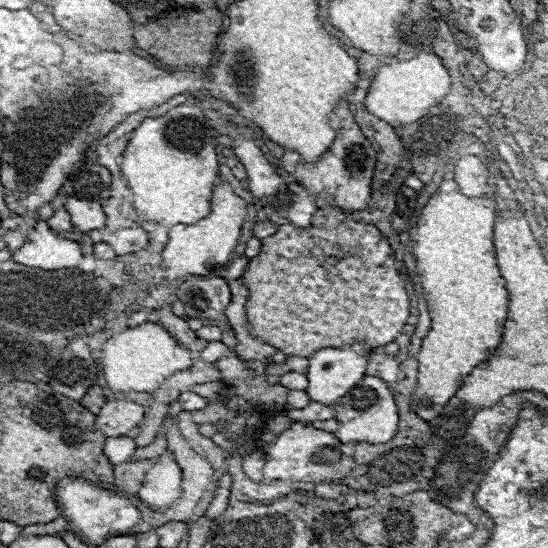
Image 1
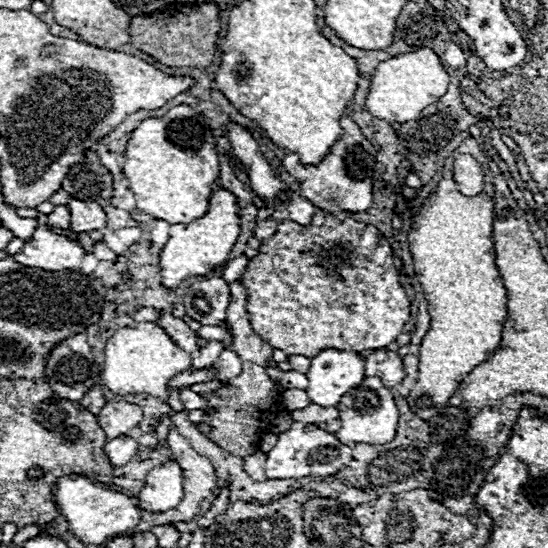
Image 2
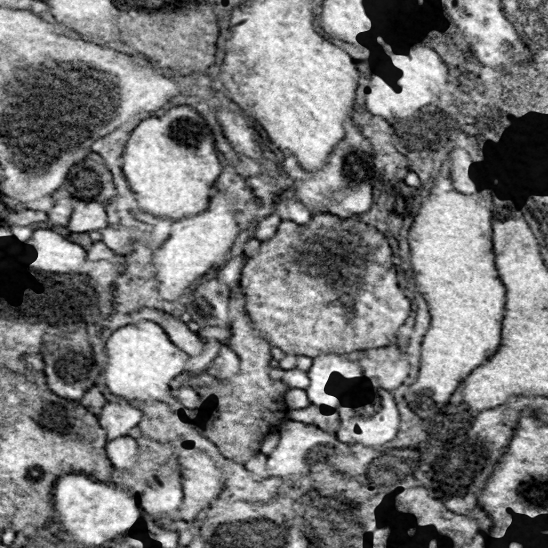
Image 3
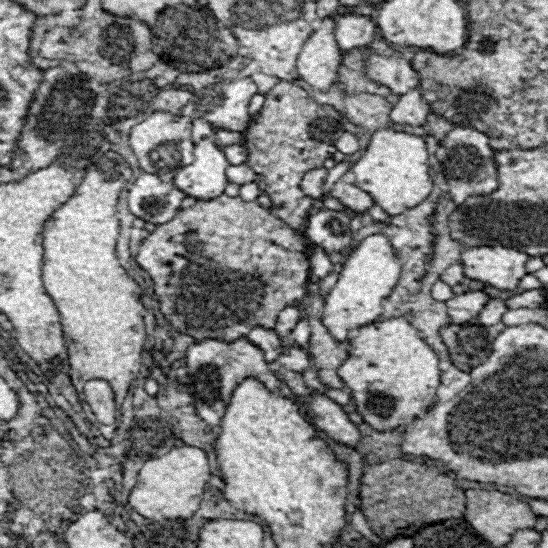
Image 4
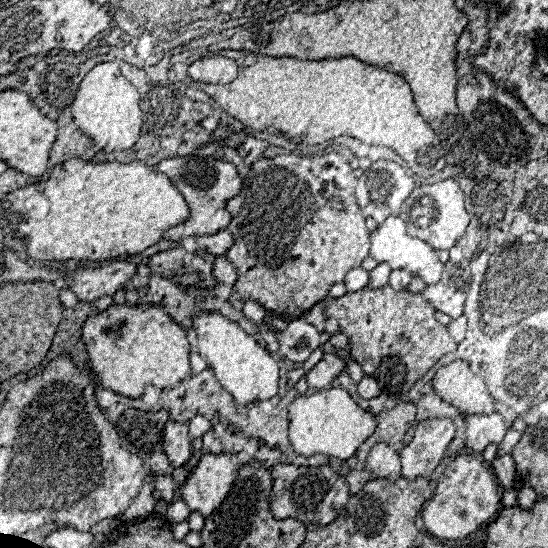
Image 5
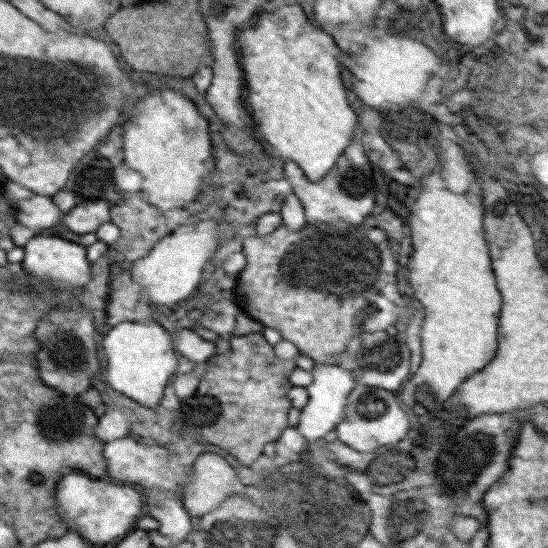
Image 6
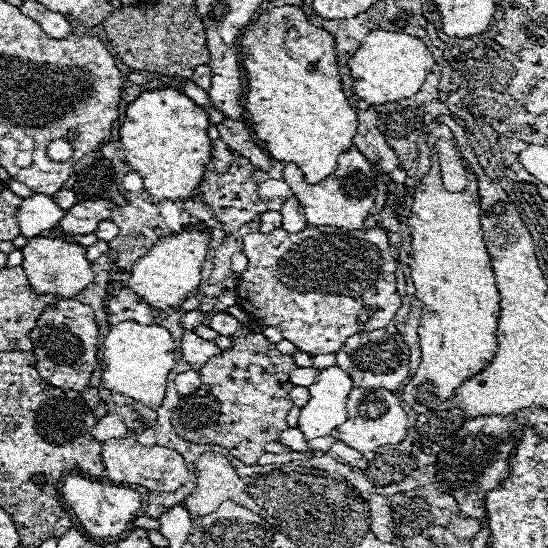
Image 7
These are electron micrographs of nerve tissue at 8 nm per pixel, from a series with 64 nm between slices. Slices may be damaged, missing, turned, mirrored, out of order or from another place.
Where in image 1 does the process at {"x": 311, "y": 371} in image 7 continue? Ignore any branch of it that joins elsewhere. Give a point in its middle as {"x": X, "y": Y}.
{"x": 292, "y": 381}

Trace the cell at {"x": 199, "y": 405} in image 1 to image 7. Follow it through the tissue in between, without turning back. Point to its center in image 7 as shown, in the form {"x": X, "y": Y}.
{"x": 187, "y": 382}

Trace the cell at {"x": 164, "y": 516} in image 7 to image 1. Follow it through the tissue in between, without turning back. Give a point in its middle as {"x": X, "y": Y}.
{"x": 160, "y": 486}

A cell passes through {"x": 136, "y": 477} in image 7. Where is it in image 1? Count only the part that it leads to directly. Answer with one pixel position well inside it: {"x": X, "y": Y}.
{"x": 118, "y": 450}

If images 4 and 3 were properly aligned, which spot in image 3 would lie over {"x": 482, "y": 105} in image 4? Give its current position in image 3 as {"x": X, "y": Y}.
{"x": 46, "y": 415}

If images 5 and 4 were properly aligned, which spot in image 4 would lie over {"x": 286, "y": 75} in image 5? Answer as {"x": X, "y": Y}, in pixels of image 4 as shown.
{"x": 83, "y": 332}

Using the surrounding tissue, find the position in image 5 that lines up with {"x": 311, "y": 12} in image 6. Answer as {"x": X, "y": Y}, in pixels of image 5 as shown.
{"x": 27, "y": 179}

